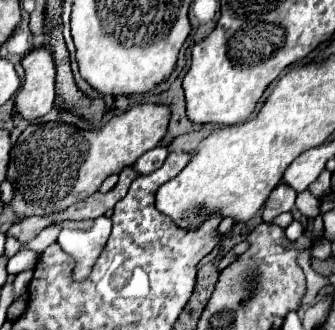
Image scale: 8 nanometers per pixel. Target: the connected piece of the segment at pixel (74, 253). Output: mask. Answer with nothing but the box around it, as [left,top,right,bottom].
[58,216,112,282]

